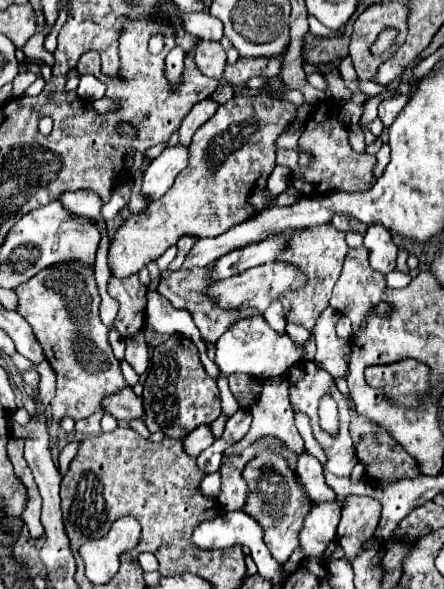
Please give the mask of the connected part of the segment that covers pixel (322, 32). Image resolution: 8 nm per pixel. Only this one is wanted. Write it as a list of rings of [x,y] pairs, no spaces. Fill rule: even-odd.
[[[310,16],[308,18],[308,22],[310,22],[310,34],[314,34],[314,36],[318,36],[318,38],[336,38],[336,36],[340,36],[342,32],[340,30],[330,30],[330,28],[326,28],[324,24],[320,24],[314,16]]]

